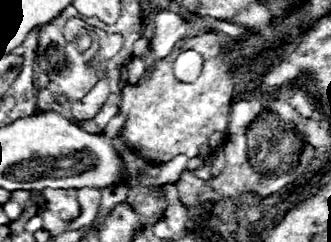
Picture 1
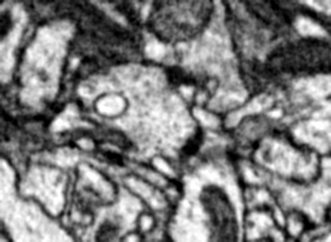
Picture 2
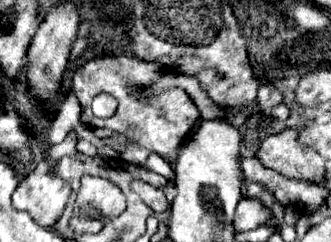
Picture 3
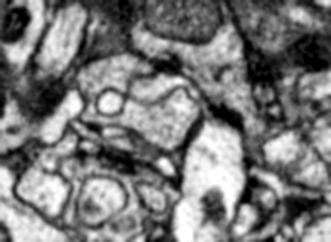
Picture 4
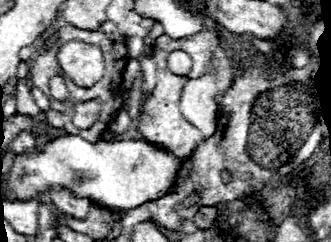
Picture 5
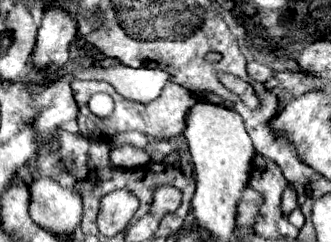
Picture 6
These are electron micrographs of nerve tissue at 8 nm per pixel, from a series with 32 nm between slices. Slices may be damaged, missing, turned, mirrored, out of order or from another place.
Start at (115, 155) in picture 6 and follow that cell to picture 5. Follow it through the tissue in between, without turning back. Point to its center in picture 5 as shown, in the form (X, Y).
(131, 70)

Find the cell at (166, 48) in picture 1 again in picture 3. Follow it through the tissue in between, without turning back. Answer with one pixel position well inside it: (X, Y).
(69, 118)

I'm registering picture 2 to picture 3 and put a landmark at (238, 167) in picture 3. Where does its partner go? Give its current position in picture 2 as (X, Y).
(240, 171)

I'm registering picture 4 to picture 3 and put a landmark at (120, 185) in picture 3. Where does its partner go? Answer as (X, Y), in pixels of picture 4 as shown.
(123, 184)

